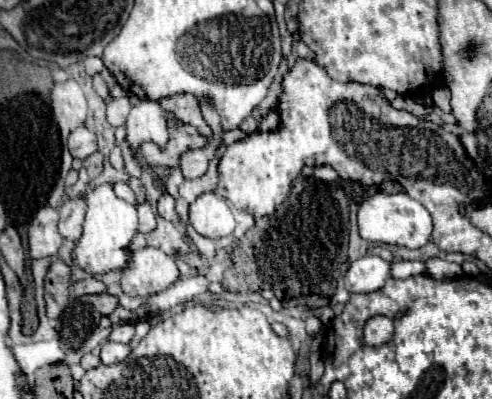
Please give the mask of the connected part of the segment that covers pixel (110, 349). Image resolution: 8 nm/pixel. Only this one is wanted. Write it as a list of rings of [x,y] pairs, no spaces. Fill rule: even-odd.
[[[108,341],[102,345],[102,353],[100,353],[100,359],[104,365],[112,365],[112,363],[120,363],[122,359],[126,359],[130,355],[130,345],[126,343],[114,343],[114,341]]]

